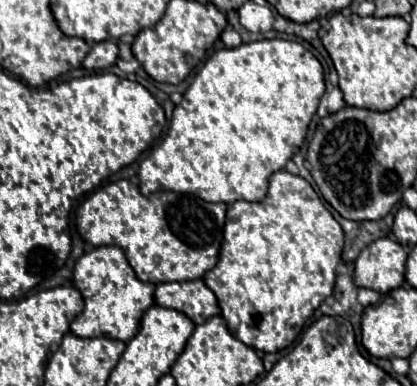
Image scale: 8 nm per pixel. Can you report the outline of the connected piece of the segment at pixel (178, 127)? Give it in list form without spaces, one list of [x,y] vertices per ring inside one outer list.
[[[262,39],[262,41],[254,41],[254,43],[242,43],[236,49],[220,49],[216,51],[200,69],[200,73],[196,75],[196,79],[192,81],[192,85],[188,87],[188,91],[184,93],[184,99],[176,105],[170,127],[166,137],[152,147],[150,155],[140,163],[138,169],[138,177],[140,177],[140,191],[144,195],[156,193],[156,191],[178,191],[178,193],[190,193],[190,195],[198,195],[204,201],[212,201],[212,203],[234,203],[234,201],[264,201],[266,191],[268,191],[268,177],[280,169],[286,167],[288,159],[292,159],[300,145],[304,143],[304,137],[308,133],[308,125],[318,109],[320,97],[324,95],[324,71],[320,73],[322,65],[320,61],[300,43],[296,41],[286,41],[286,39]]]

